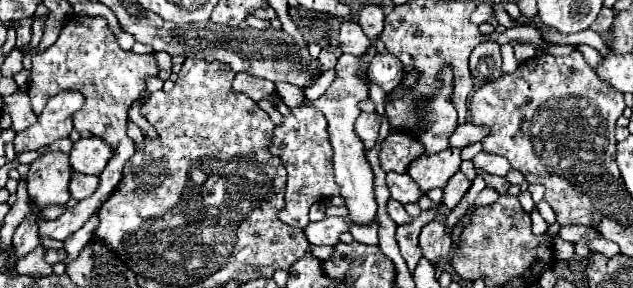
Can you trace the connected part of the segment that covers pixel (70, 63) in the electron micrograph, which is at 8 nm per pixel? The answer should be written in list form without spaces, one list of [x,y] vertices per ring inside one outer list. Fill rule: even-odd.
[[[71,16],[61,28],[57,42],[45,52],[35,54],[31,60],[33,68],[27,94],[31,98],[33,112],[41,114],[47,98],[55,96],[61,90],[79,90],[85,96],[87,106],[75,112],[73,116],[75,130],[79,132],[89,130],[93,136],[103,138],[115,150],[115,156],[109,160],[107,168],[99,176],[101,182],[97,190],[89,198],[77,202],[73,208],[67,208],[67,212],[55,220],[45,220],[39,216],[41,238],[65,240],[75,230],[79,230],[95,210],[99,210],[99,206],[107,200],[107,194],[111,194],[111,190],[121,182],[125,162],[135,154],[135,144],[127,136],[127,110],[143,94],[147,78],[157,76],[159,68],[153,54],[135,54],[131,50],[129,52],[121,50],[117,38],[113,36],[105,18],[101,16]]]

